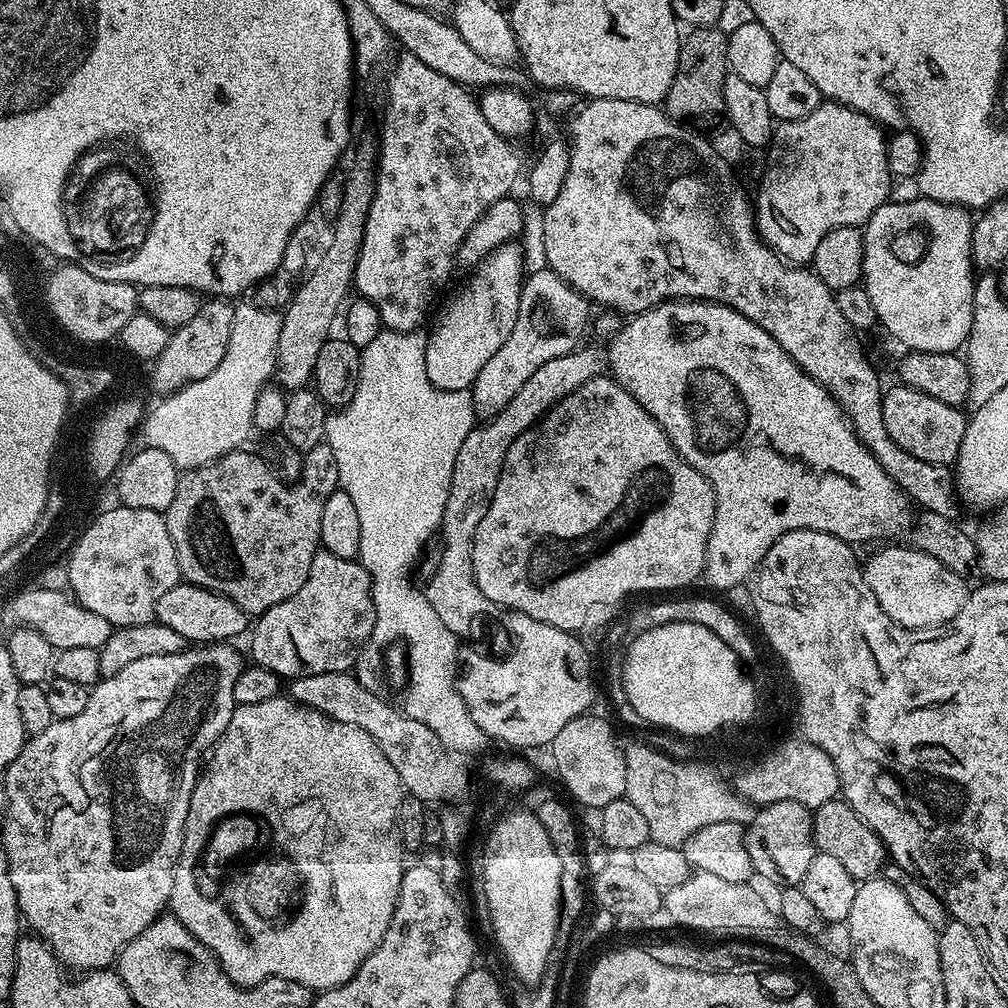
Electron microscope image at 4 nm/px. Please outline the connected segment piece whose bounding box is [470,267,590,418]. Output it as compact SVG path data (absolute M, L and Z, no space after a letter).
M550 267L529 273L518 302L518 322L514 322L510 338L506 338L506 343L500 347L498 354L494 354L494 358L490 358L490 362L486 362L482 370L478 370L472 383L470 391L477 417L487 418L499 414L502 406L506 406L506 402L510 402L510 398L514 398L514 394L522 390L522 382L527 382L540 367L546 366L546 362L554 362L554 358L562 358L581 347L583 340L580 339L583 338L584 331L590 328L588 307L590 307L589 299L582 293L576 292Z

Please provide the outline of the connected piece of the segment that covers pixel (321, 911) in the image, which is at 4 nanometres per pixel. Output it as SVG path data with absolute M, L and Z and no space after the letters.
M284 694L269 698L266 702L257 702L254 706L238 706L226 726L226 730L212 745L210 755L207 757L201 774L196 780L194 794L190 794L190 810L186 814L182 850L175 866L176 885L179 888L184 882L190 882L192 862L196 858L198 848L204 842L202 836L206 836L206 832L208 832L208 828L210 828L210 824L214 820L218 820L222 814L226 814L230 810L240 810L240 808L256 810L256 812L266 814L268 820L270 820L270 828L272 828L270 838L272 840L268 842L268 858L264 858L262 856L264 852L260 852L262 846L266 846L264 842L246 842L246 838L244 838L242 848L216 848L214 864L230 866L230 878L240 878L244 874L244 870L251 870L254 866L258 866L258 864L268 860L266 874L262 878L258 878L258 872L256 872L256 882L266 882L266 904L274 906L274 912L272 912L274 916L270 920L262 922L262 924L250 924L248 926L242 920L242 916L238 914L230 894L224 894L224 900L218 898L218 894L209 894L206 898L206 906L202 906L202 900L199 900L195 894L173 895L170 901L171 915L178 917L182 922L182 926L186 926L190 930L190 934L194 934L194 938L202 941L215 954L216 960L220 964L220 969L235 984L239 984L241 988L253 988L255 984L271 976L290 978L290 982L302 982L302 986L313 989L317 993L322 993L327 988L337 988L346 982L350 982L350 978L354 978L354 974L362 966L362 962L366 962L366 958L370 958L370 954L374 954L374 950L380 945L386 930L390 926L390 918L394 918L394 910L398 902L398 890L402 886L402 874L406 867L406 861L404 861L406 853L398 835L401 799L402 785L398 778L398 770L394 770L394 766L390 766L390 758L386 758L386 754L382 754L378 742L374 742L374 738L370 738L370 734L366 734L366 730L362 730L358 726L350 726L346 722L338 722L329 716L324 716L318 710L307 708L304 704L297 704L295 700Z

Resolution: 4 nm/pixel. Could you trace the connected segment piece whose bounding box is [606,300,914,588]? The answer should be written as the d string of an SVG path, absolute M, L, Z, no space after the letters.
M668 300L645 312L635 313L629 320L632 321L611 337L612 345L606 348L606 368L612 379L621 384L656 419L658 426L664 428L666 438L670 438L678 454L682 454L682 458L690 462L694 470L706 477L714 490L716 517L708 539L703 574L703 579L708 580L710 587L736 588L744 579L747 581L762 562L766 550L770 550L770 546L774 546L782 534L794 530L818 530L822 534L834 534L834 538L842 538L853 546L864 544L867 540L892 542L895 536L903 532L904 535L911 533L914 527L914 505L907 494L893 482L886 470L882 470L878 458L874 458L874 454L870 454L870 450L866 450L864 443L856 437L839 402L817 380L810 378L810 374L803 372L794 358L790 358L790 354L786 354L786 350L782 350L782 346L778 346L778 342L774 342L766 330L762 330L762 326L750 322L750 318L738 314L738 310L730 306L712 304L709 300Z

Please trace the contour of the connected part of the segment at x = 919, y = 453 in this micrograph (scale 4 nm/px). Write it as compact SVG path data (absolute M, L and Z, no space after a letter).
M895 387L884 392L882 402L882 422L886 422L886 434L890 434L897 446L906 450L906 454L914 454L914 458L922 462L955 465L962 446L962 434L966 434L968 416L960 413L957 405L938 402L938 398L932 398L930 394L922 394L913 388Z

